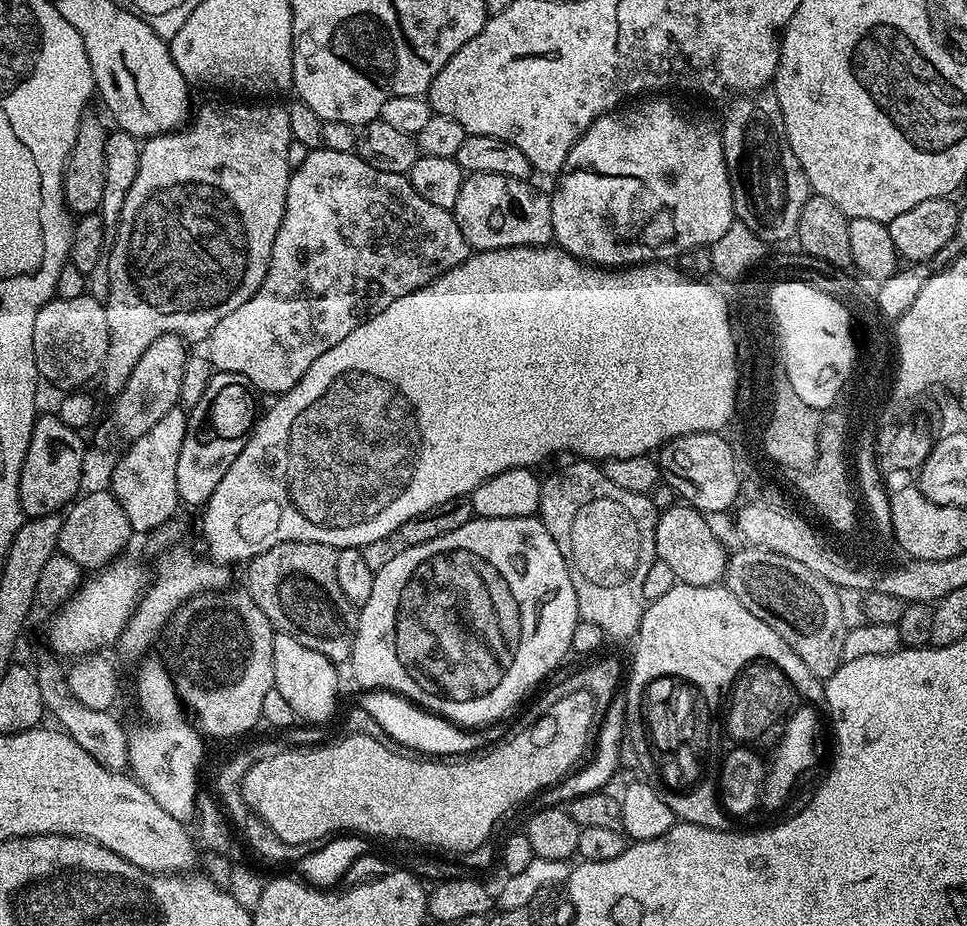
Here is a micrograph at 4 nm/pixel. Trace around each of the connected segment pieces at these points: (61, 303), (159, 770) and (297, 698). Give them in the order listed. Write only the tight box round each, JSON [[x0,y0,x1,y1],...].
[[34,294,108,390],[127,664,206,822],[274,632,340,724]]

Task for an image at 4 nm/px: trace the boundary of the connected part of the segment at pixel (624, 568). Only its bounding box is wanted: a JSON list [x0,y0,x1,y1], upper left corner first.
[538,458,658,641]

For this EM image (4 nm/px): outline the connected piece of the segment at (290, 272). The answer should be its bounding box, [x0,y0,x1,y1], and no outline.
[206,146,469,394]

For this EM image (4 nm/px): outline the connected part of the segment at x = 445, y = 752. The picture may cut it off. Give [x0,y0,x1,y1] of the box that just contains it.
[358,689,506,758]

